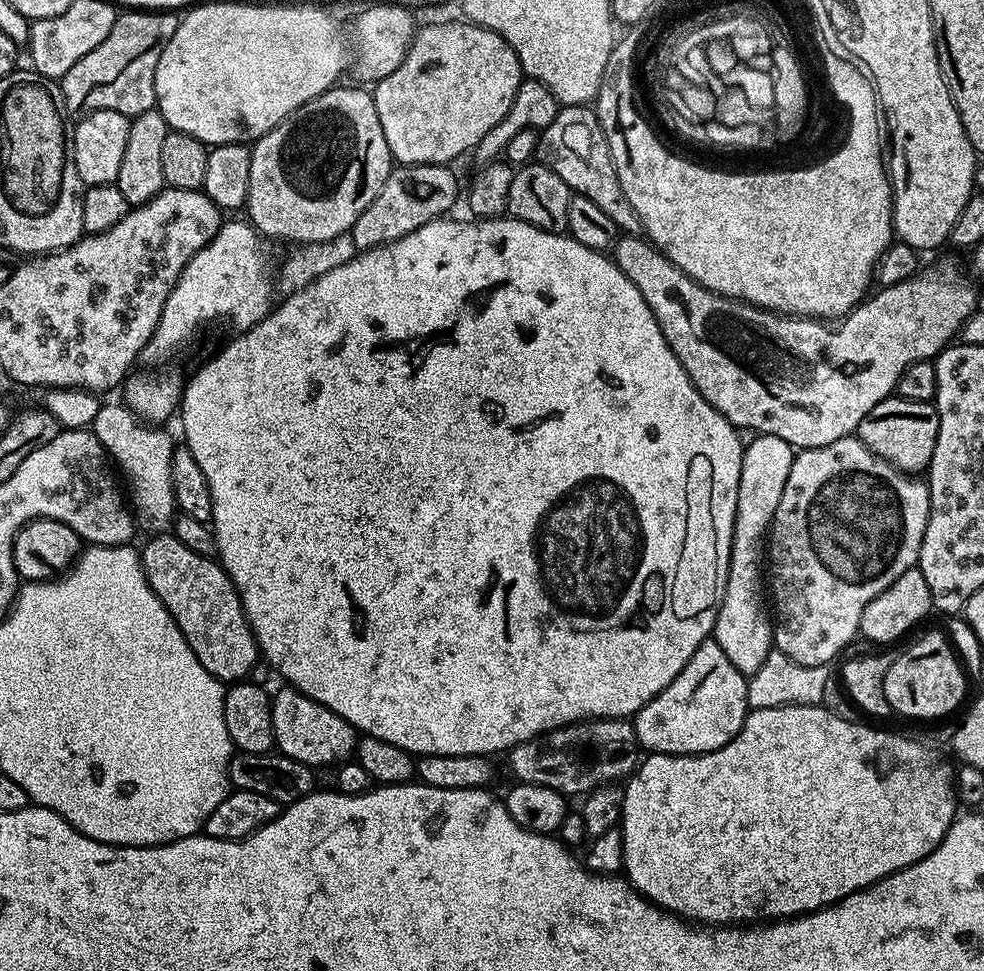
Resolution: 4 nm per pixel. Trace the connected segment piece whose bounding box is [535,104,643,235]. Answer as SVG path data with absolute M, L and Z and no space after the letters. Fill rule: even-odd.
M569 104L561 107L560 113L540 132L540 141L536 147L535 159L539 163L546 165L562 182L566 182L573 194L586 197L596 206L605 211L606 216L616 224L619 231L627 235L639 235L643 228L638 217L633 213L633 207L627 201L625 194L622 192L621 182L618 181L617 168L613 164L613 158L610 154L609 143L606 142L605 134L600 128L600 120L596 116L595 109L589 105Z

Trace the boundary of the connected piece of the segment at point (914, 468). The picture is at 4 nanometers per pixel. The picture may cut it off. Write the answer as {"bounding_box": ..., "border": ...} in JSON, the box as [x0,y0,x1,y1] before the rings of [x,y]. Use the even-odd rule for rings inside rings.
{"bounding_box":[858,395,938,474],"border":[[[898,395],[878,402],[866,418],[862,418],[858,439],[874,454],[890,462],[901,472],[920,474],[927,469],[934,454],[934,442],[938,438],[938,414],[935,403],[910,402]]]}

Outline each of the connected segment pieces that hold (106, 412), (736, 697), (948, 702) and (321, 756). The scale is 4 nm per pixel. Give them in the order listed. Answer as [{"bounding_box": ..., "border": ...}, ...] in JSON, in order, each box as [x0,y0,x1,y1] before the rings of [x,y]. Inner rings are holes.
[{"bounding_box":[90,402,178,534],"border":[[[123,402],[101,403],[90,426],[90,430],[108,453],[111,463],[118,469],[122,480],[124,475],[123,483],[126,485],[126,496],[130,501],[136,527],[141,533],[148,532],[144,534],[167,533],[173,527],[174,517],[178,512],[170,474],[174,441],[160,428],[163,427],[138,422],[136,413],[131,412]]]},{"bounding_box":[634,638,749,756],"border":[[[709,638],[694,650],[682,674],[662,690],[634,717],[636,737],[645,753],[661,752],[671,756],[700,756],[730,742],[749,714],[748,677],[726,658],[722,646]]]},{"bounding_box":[886,632,966,720],"border":[[[928,632],[921,640],[914,641],[886,670],[886,702],[893,713],[912,720],[936,720],[950,715],[963,702],[966,672],[949,637],[940,632]]]},{"bounding_box":[271,686,358,770],"border":[[[284,686],[277,696],[271,697],[271,702],[274,744],[279,755],[289,756],[313,770],[320,770],[323,764],[339,766],[355,753],[358,733],[350,722],[334,714],[334,710],[314,702],[291,686]]]}]

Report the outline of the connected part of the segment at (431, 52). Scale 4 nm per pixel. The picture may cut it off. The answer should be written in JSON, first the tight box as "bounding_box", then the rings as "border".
{"bounding_box":[372,20,522,166],"border":[[[448,20],[445,24],[428,24],[425,28],[423,25],[413,36],[412,45],[402,66],[398,66],[398,70],[394,70],[394,74],[375,81],[372,97],[374,106],[378,110],[378,122],[382,122],[382,134],[386,134],[386,146],[390,146],[390,154],[397,165],[443,164],[448,166],[453,163],[451,160],[456,160],[459,156],[466,155],[467,152],[469,155],[476,149],[478,142],[482,142],[482,138],[486,138],[486,134],[490,134],[490,130],[494,130],[494,126],[498,126],[498,122],[502,122],[502,118],[506,118],[506,114],[514,102],[514,94],[518,94],[522,73],[514,50],[501,36],[494,34],[489,28],[480,28],[477,24],[460,20]]]}

